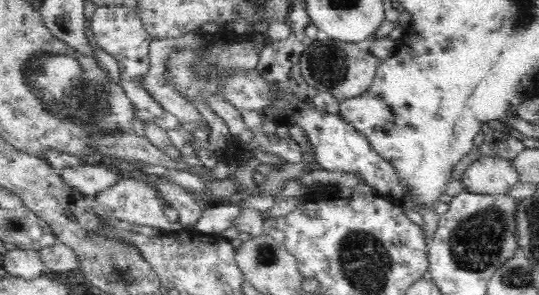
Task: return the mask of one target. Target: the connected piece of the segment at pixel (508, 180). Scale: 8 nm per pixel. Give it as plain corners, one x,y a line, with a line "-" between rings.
482,155
462,174
460,186
478,195
506,195
518,181
510,159

